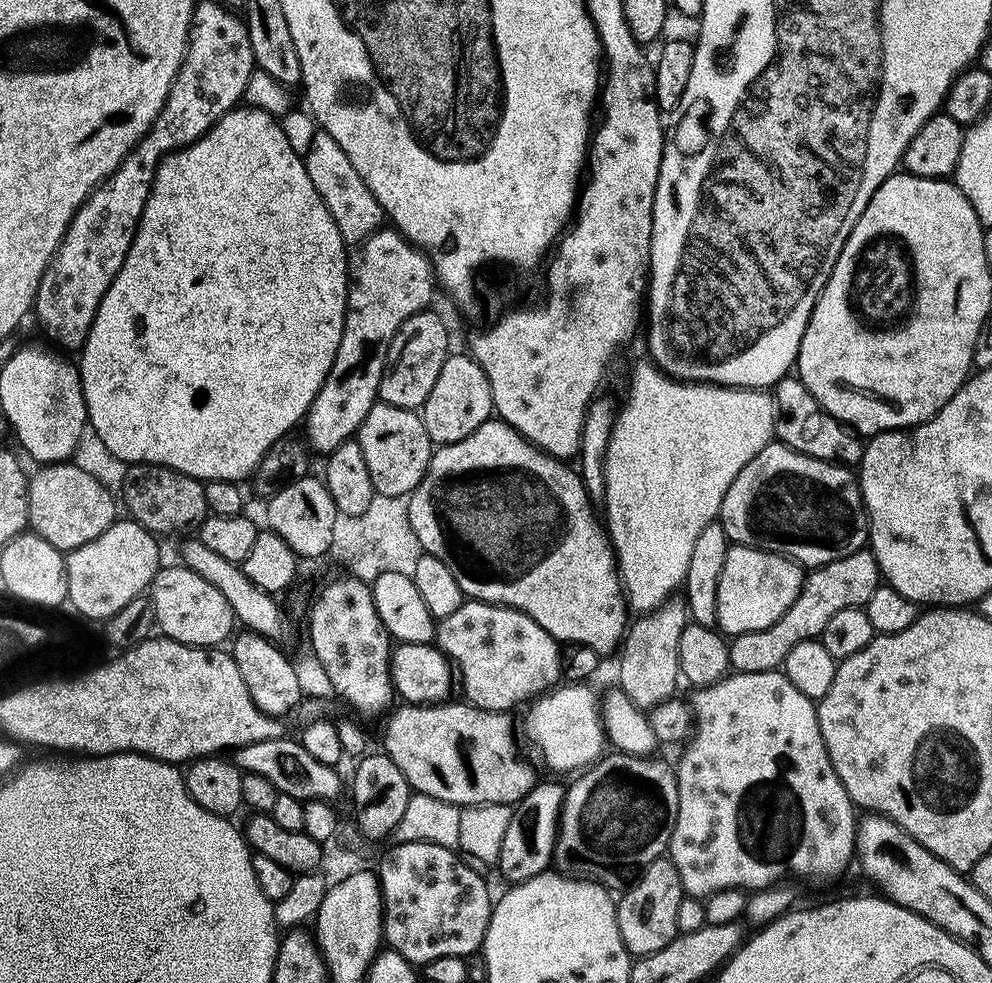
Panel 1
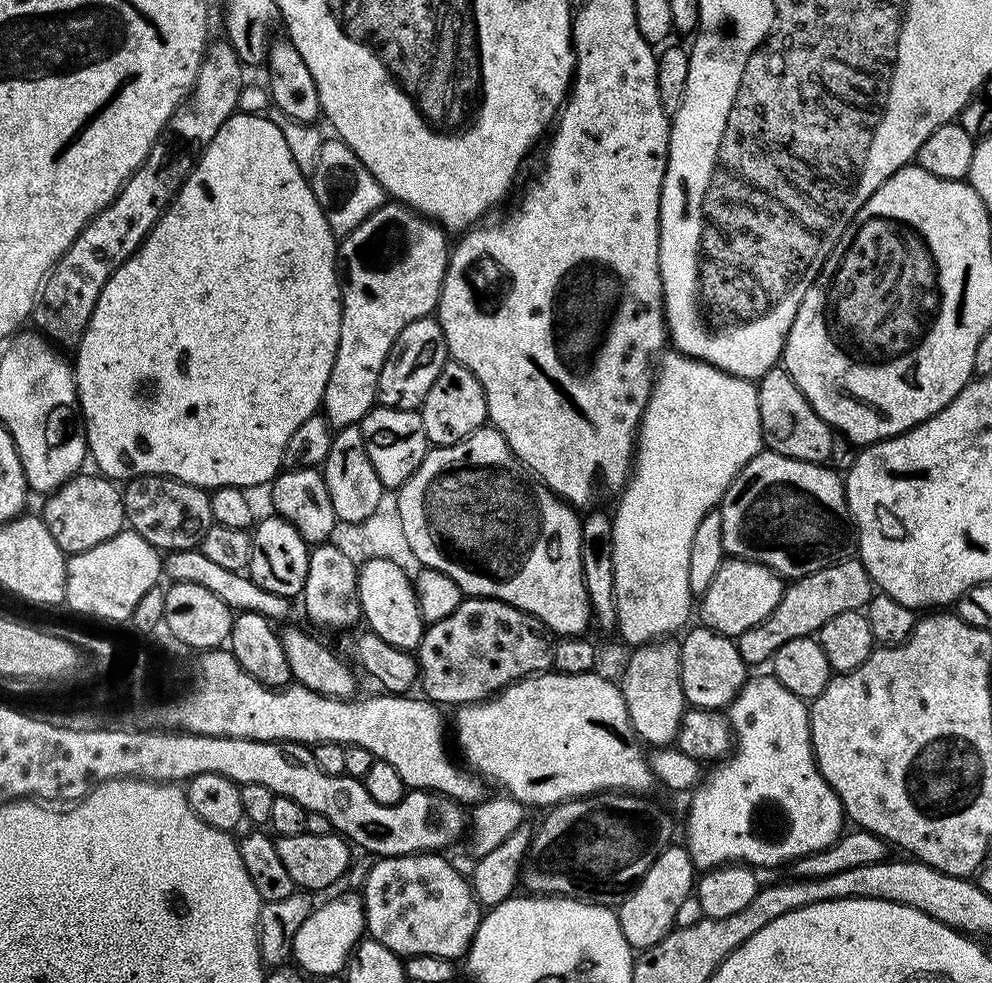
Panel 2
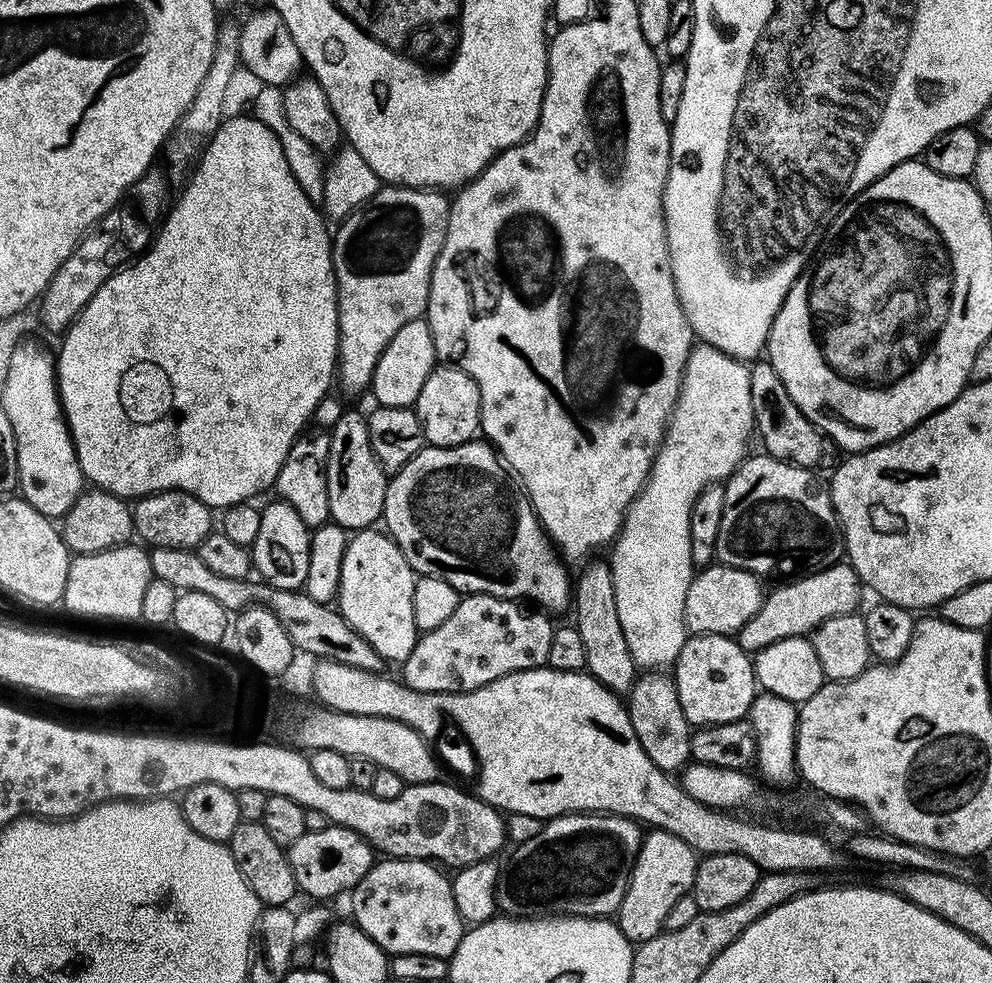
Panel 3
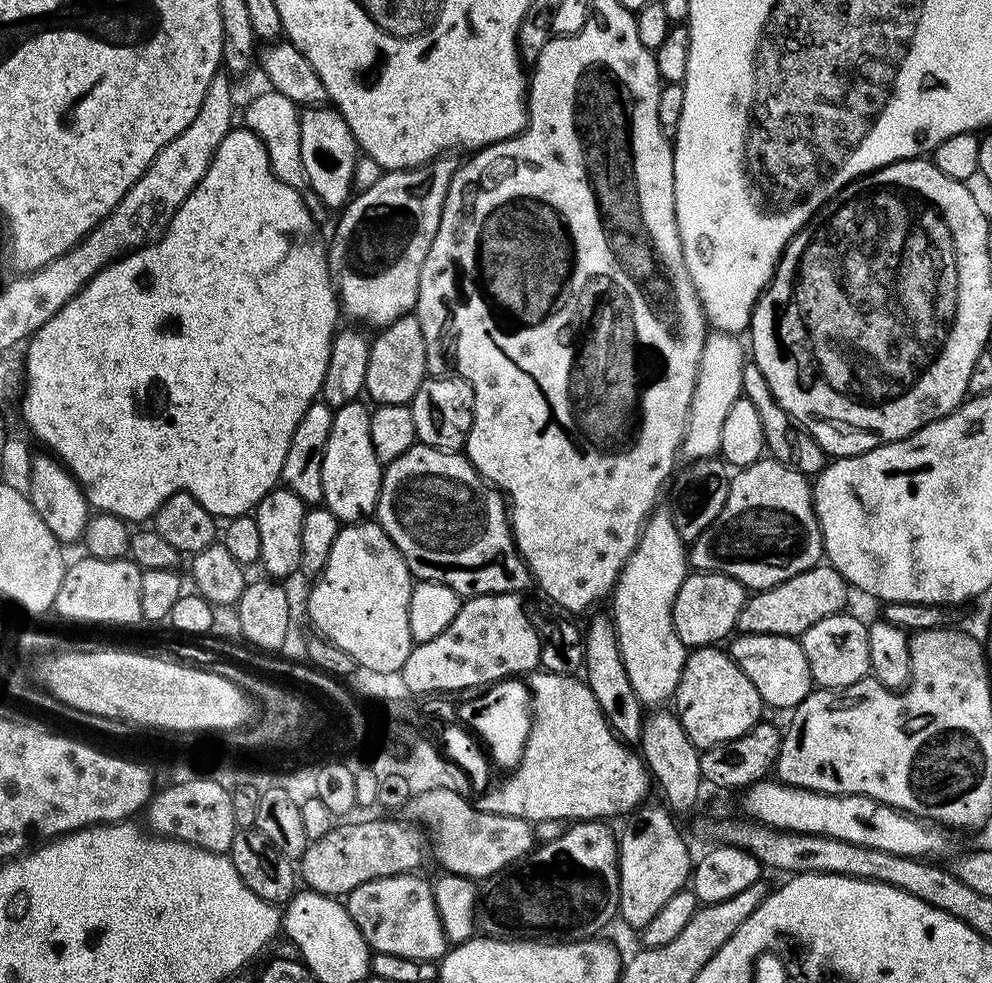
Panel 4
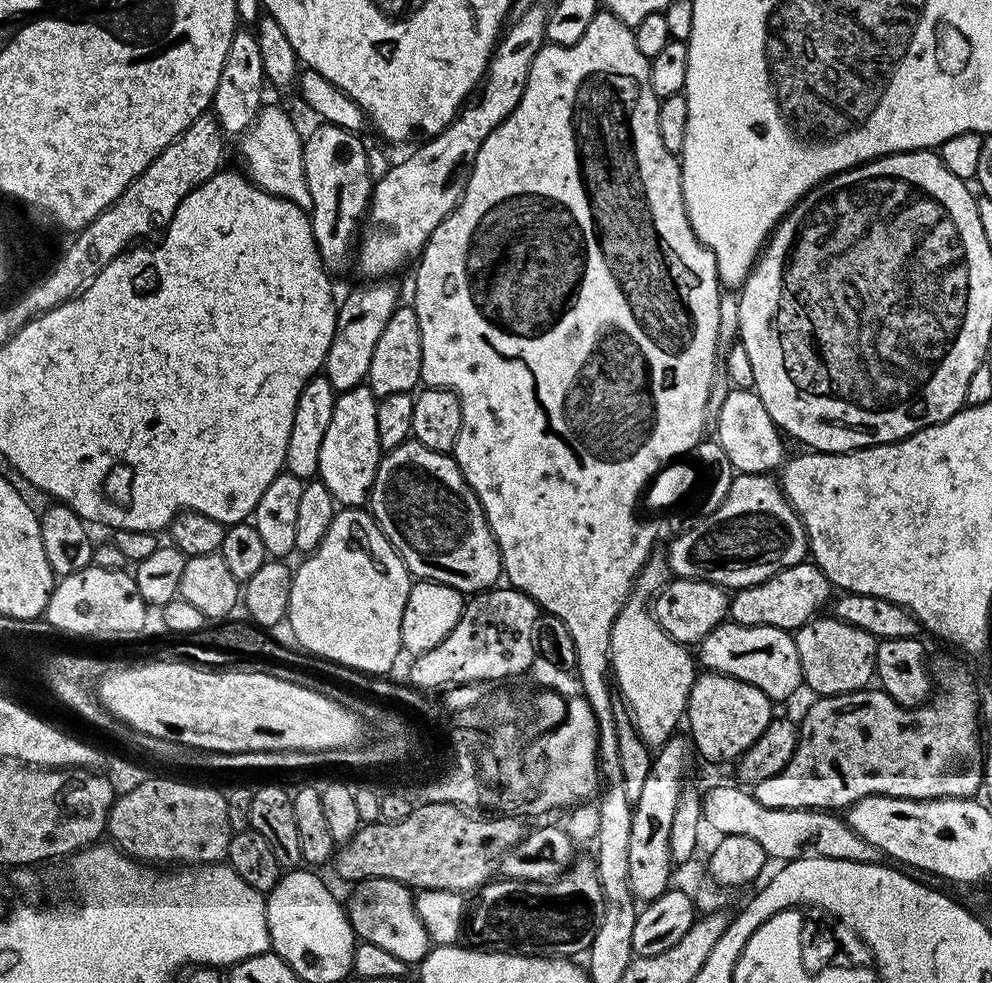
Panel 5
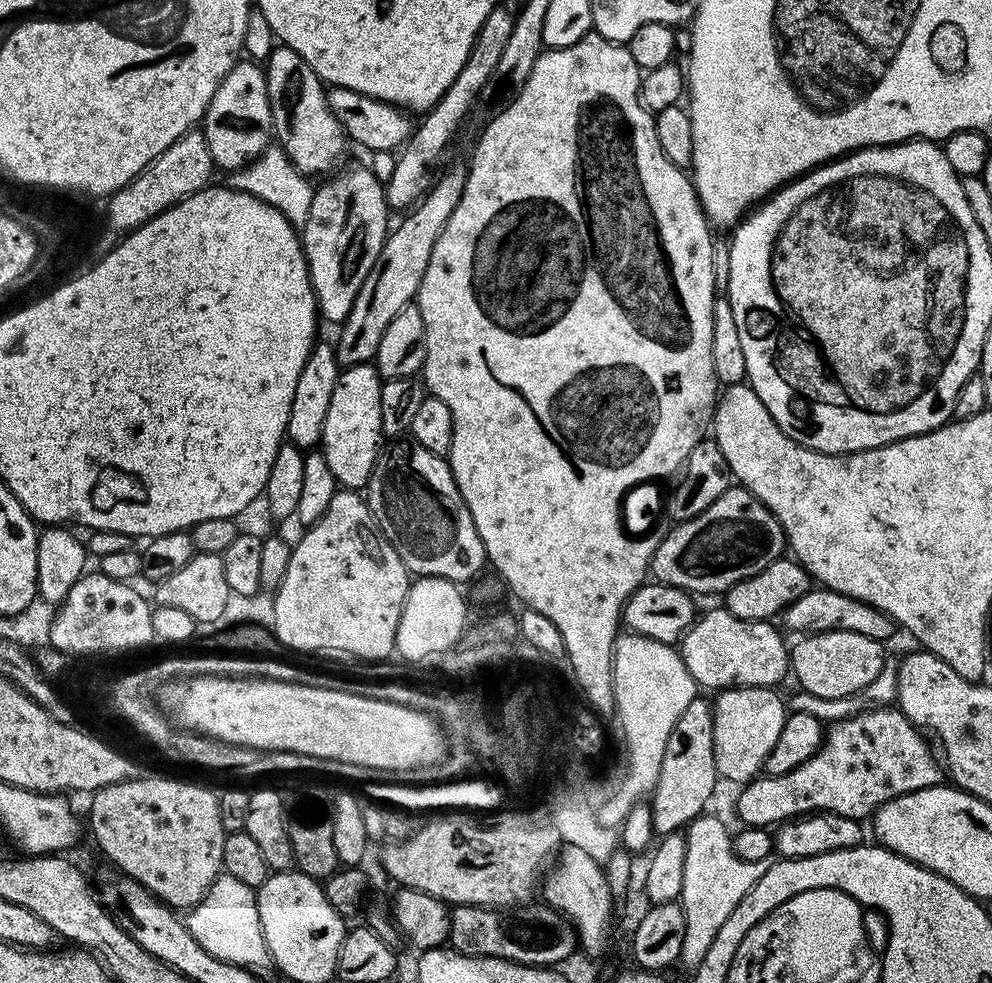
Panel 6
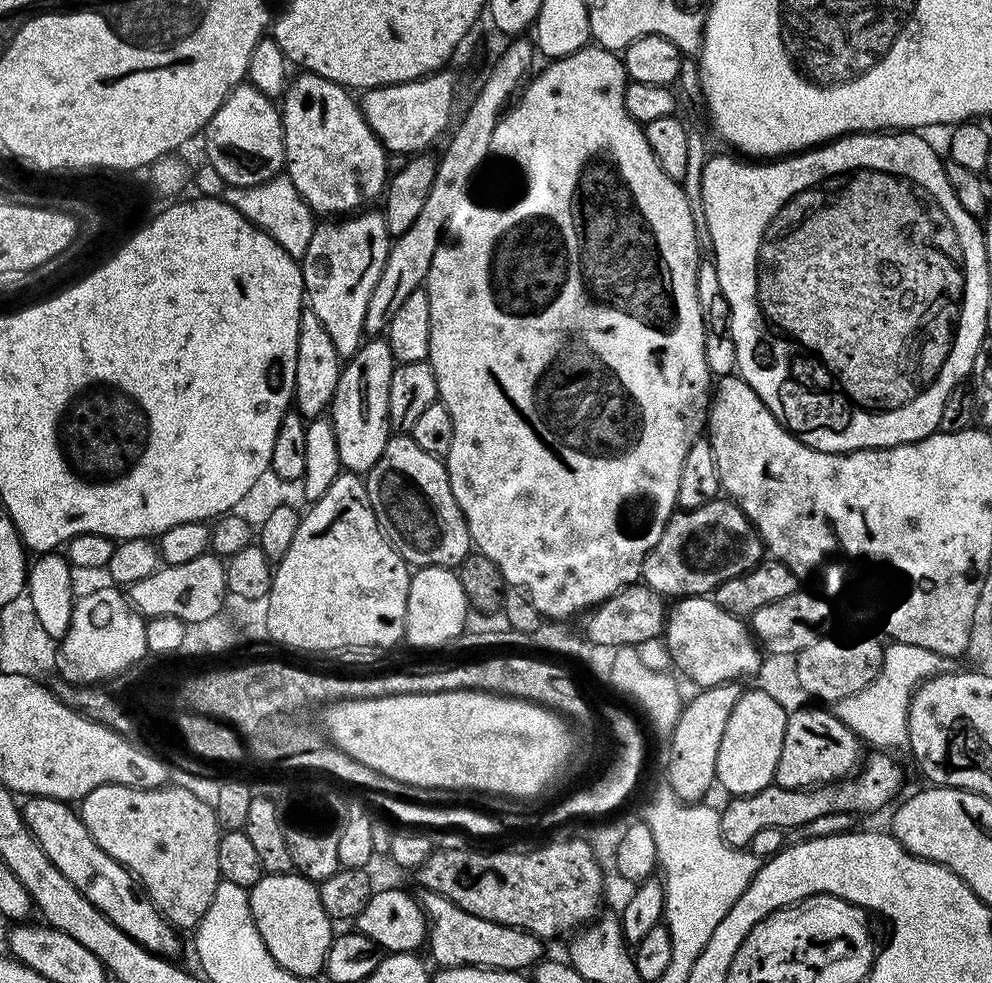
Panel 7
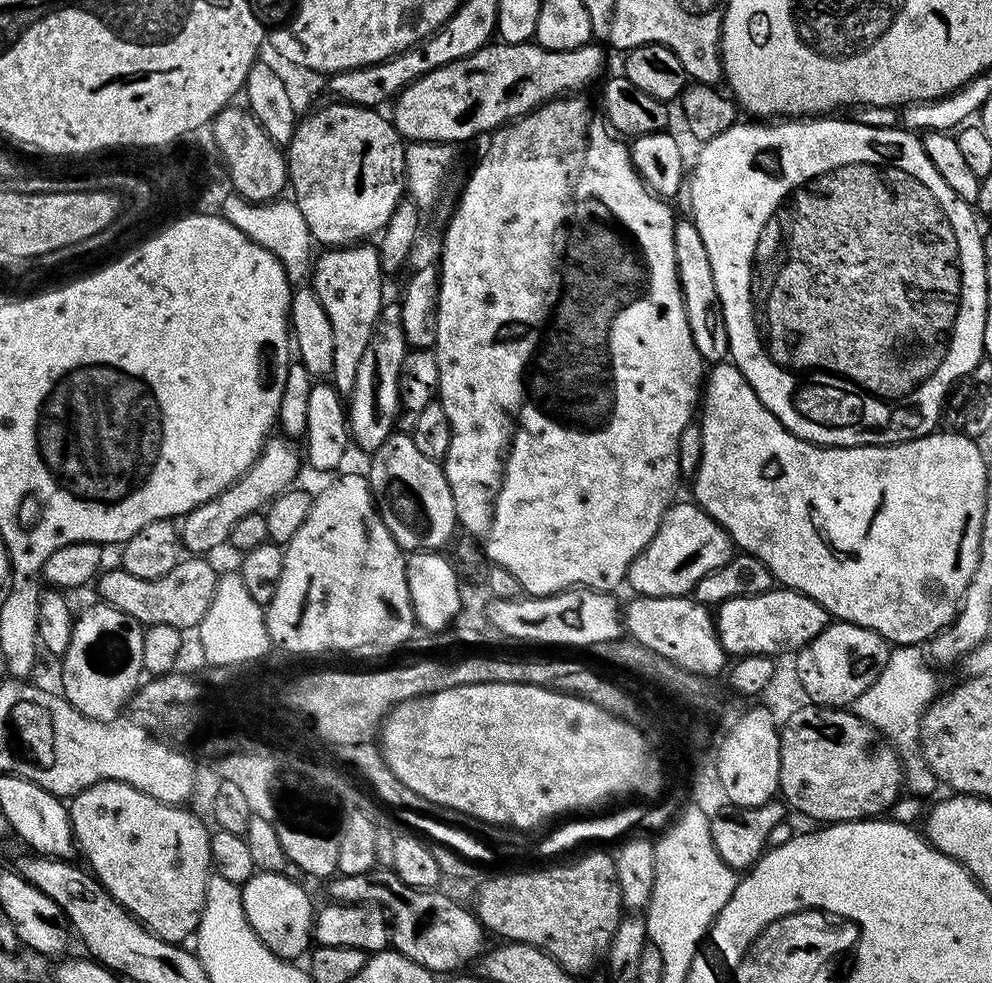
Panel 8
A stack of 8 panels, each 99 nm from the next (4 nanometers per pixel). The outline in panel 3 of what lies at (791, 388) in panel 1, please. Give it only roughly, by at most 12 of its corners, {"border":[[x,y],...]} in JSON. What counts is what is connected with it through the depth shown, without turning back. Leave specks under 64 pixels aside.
{"border":[[767,359],[748,373],[763,451],[815,469],[826,445]]}

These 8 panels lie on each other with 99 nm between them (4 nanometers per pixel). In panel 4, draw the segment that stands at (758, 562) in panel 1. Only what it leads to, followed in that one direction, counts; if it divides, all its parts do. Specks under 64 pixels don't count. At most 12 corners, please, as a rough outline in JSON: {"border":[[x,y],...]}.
{"border":[[689,571],[672,607],[689,650],[736,632],[744,585]]}

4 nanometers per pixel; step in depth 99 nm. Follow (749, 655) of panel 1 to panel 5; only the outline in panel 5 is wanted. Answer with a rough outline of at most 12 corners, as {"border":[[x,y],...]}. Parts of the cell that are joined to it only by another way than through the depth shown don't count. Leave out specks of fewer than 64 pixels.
{"border":[[805,562],[735,589],[728,620],[795,633],[833,585]]}

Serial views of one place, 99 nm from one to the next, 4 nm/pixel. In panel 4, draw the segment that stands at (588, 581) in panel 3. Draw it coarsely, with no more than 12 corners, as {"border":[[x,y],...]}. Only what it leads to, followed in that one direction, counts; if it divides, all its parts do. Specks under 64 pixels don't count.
{"border":[[609,615],[586,624],[584,681],[612,731],[634,746],[644,705]]}

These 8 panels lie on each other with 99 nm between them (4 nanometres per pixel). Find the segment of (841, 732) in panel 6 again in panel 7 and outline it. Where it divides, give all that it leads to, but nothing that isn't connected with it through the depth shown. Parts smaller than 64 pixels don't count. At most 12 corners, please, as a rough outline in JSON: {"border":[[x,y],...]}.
{"border":[[876,750],[855,775],[818,788],[731,797],[722,838],[747,849],[767,828],[839,812],[876,812],[901,795],[895,755]]}

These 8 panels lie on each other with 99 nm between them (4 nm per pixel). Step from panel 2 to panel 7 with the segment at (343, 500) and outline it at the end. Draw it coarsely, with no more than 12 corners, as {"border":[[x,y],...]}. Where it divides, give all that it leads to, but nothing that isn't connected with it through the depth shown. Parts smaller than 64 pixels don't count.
{"border":[[387,339],[340,369],[330,405],[341,465],[367,474],[390,435]]}

